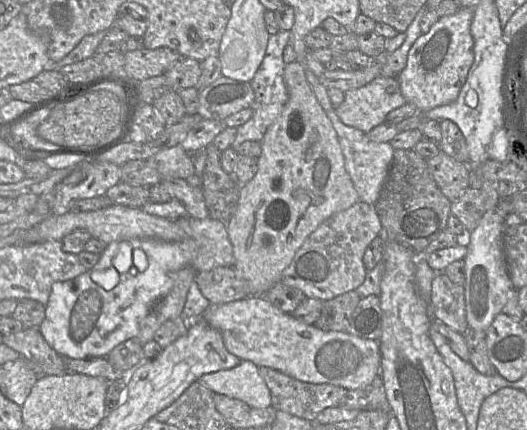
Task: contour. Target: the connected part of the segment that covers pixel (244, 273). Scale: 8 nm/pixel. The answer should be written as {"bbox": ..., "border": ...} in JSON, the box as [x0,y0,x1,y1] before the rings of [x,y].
{"bbox":[226,61,360,296],"border":[[[298,61],[286,64],[283,77],[288,91],[287,102],[265,132],[261,141],[261,154],[257,158],[256,174],[240,186],[237,209],[226,224],[233,247],[233,268],[249,284],[253,296],[262,296],[280,280],[297,250],[321,223],[360,201],[345,168],[337,133],[307,81],[305,65]]]}

